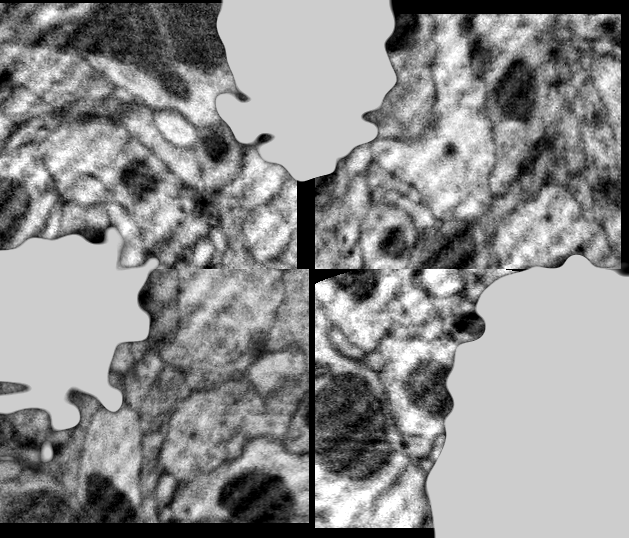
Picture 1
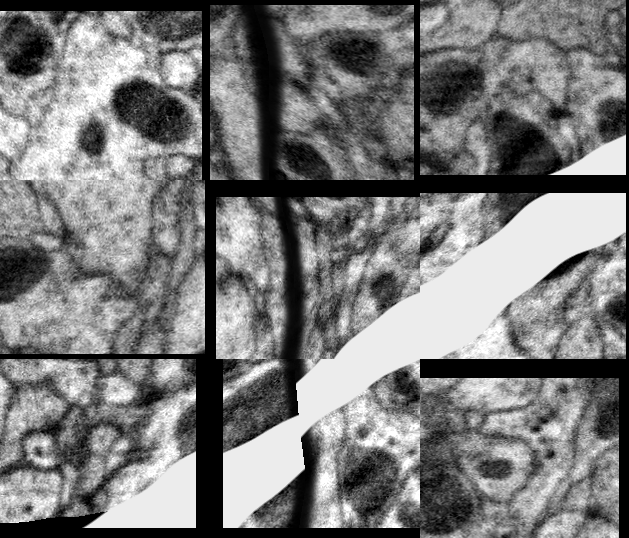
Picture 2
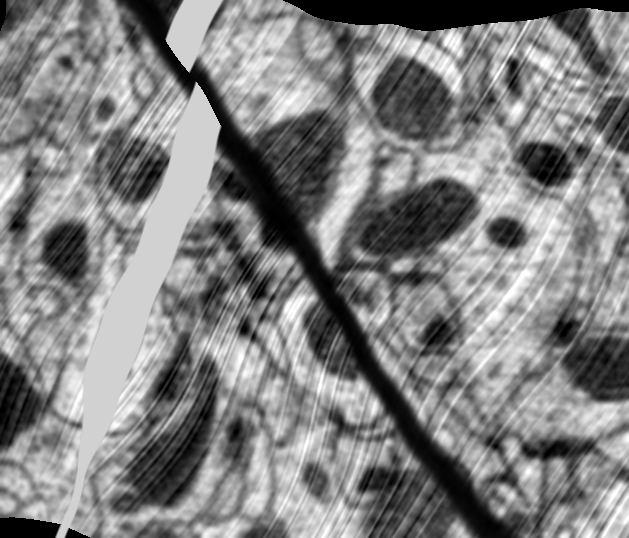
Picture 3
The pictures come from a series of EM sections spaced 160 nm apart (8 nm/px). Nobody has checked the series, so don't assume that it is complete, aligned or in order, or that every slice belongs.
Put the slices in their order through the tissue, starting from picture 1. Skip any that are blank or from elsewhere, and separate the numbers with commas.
1, 2, 3

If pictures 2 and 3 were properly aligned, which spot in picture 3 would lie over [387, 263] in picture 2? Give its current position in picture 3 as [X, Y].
[215, 316]

